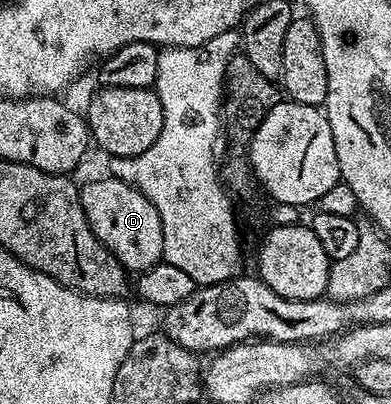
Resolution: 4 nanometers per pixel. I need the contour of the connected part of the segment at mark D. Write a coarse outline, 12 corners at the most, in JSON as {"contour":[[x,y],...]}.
{"contour":[[131,184],[81,185],[96,238],[134,274],[162,260],[156,206]]}

